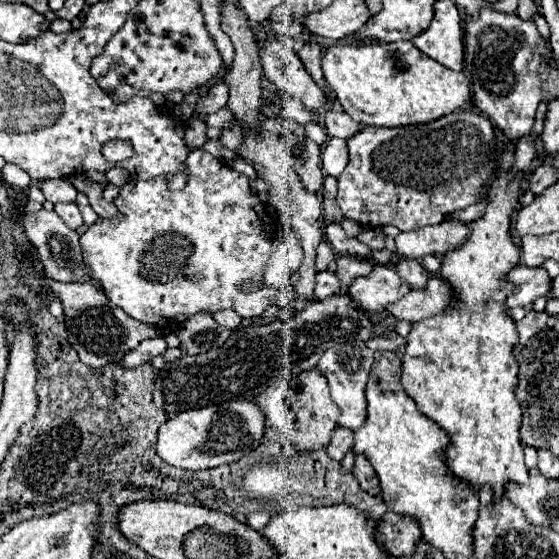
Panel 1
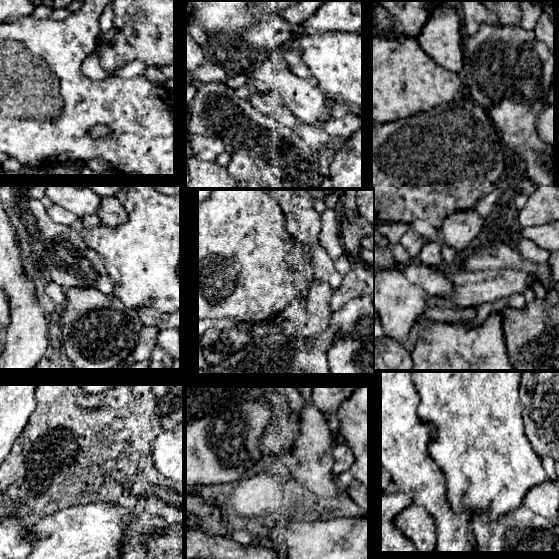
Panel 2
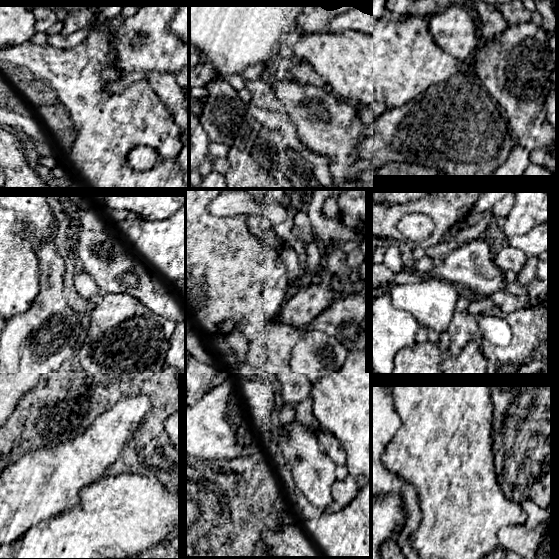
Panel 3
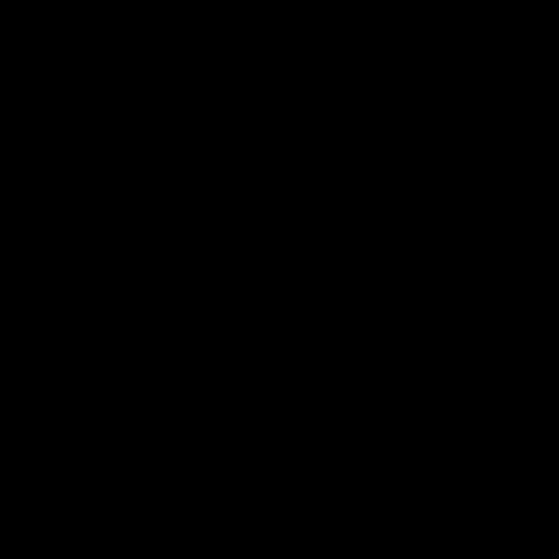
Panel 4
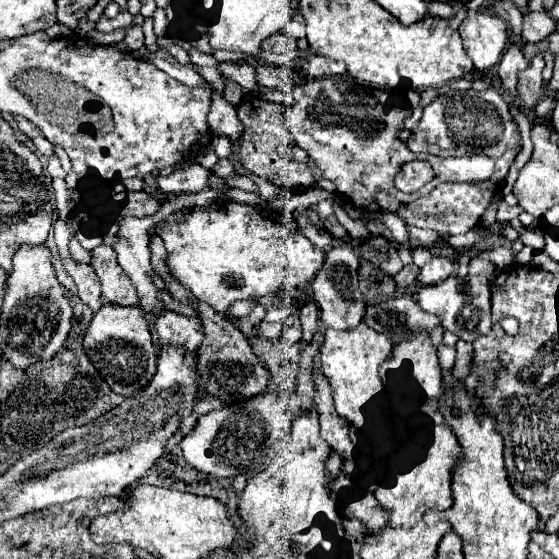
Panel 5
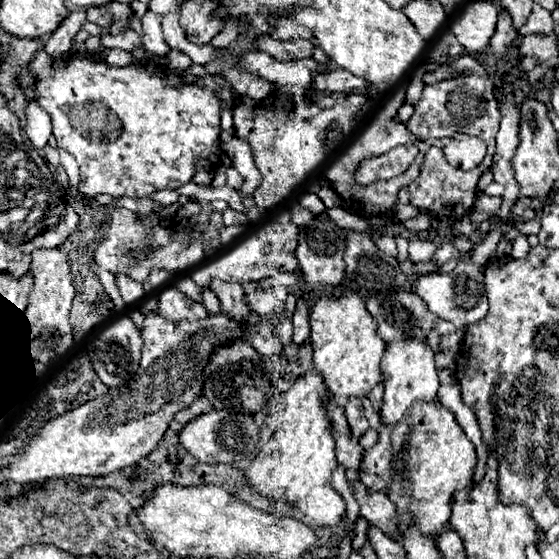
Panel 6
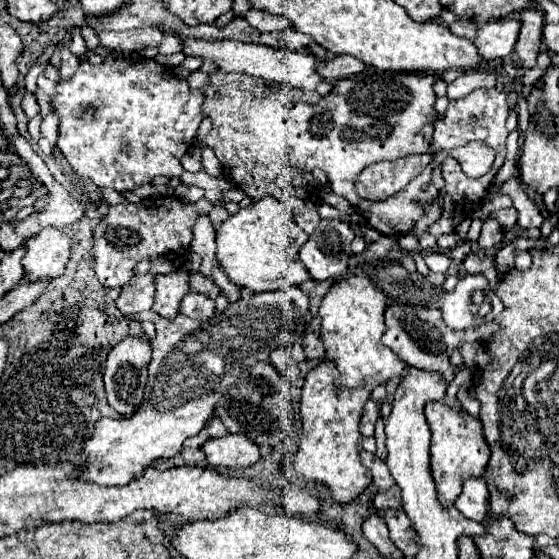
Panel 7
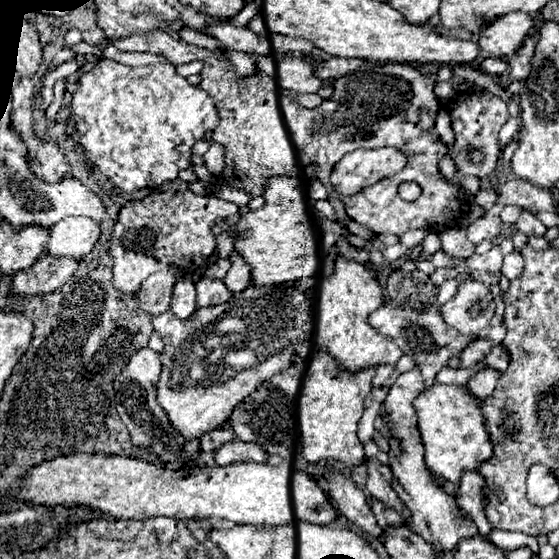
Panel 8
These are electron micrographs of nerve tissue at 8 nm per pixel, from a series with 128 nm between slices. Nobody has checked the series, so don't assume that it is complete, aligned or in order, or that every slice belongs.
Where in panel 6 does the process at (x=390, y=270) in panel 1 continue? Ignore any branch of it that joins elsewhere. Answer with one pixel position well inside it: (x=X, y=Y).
(x=409, y=370)

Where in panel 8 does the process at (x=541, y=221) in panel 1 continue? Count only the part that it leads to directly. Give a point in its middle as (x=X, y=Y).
(x=543, y=158)

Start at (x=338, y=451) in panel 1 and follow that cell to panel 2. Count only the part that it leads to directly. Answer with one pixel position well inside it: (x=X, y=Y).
(x=344, y=458)

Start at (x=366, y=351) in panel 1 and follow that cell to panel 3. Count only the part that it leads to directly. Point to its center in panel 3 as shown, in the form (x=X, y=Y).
(x=316, y=360)

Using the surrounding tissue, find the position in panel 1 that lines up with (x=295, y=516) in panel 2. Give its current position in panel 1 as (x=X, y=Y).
(x=301, y=501)

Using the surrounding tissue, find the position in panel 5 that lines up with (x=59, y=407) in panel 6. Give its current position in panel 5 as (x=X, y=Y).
(x=75, y=424)

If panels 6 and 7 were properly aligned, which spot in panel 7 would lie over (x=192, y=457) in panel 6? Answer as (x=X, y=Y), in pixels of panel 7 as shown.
(x=203, y=468)

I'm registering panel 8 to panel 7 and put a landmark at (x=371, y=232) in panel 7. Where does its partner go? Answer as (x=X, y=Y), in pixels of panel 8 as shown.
(x=353, y=233)

